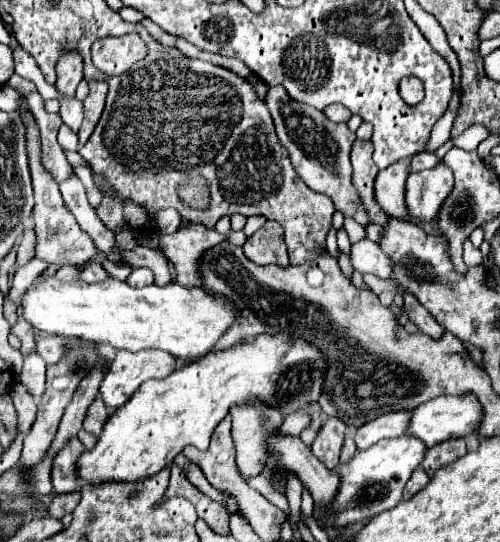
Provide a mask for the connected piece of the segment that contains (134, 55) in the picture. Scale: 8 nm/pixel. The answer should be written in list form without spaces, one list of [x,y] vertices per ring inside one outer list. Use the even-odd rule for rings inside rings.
[[[138,32],[102,38],[92,44],[92,60],[96,68],[100,68],[110,76],[118,76],[126,72],[132,64],[142,60],[146,54],[148,48]]]

